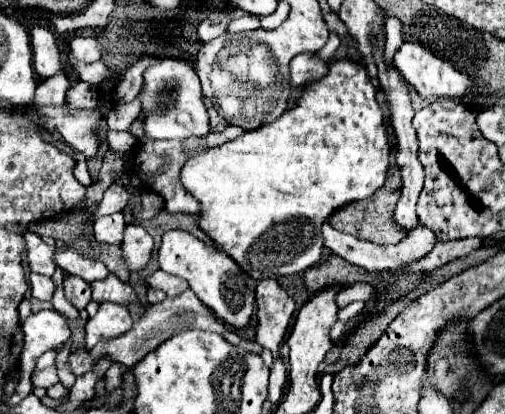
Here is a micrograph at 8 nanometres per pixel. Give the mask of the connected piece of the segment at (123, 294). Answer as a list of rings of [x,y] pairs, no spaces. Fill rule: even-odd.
[[[111,273],[105,281],[93,283],[91,287],[93,287],[93,299],[95,299],[97,303],[111,301],[111,303],[129,307],[131,301],[139,301],[135,289],[133,289],[129,283],[123,283],[123,281],[121,281],[117,275],[113,275],[113,273]]]

